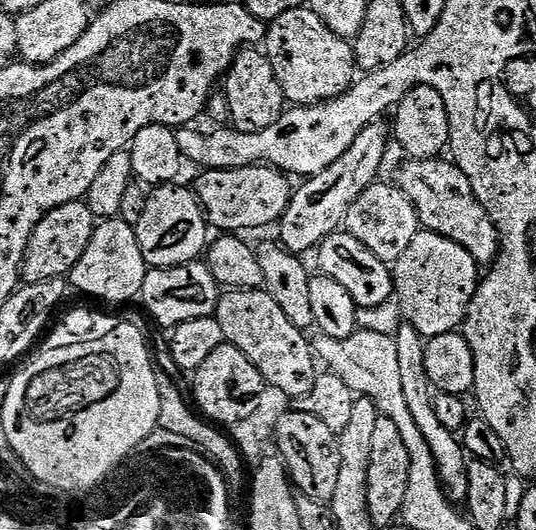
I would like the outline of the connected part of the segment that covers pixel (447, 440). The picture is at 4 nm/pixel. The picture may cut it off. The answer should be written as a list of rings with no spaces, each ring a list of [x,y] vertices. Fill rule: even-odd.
[[[406,324],[400,325],[399,331],[394,331],[395,347],[397,348],[397,365],[401,371],[401,388],[405,395],[405,405],[413,416],[414,423],[421,430],[421,436],[425,438],[425,444],[429,446],[429,452],[435,461],[436,472],[439,474],[439,482],[443,485],[443,491],[453,504],[463,504],[467,500],[467,464],[468,455],[465,453],[464,444],[437,416],[433,387],[425,372],[425,352],[427,342],[415,328]]]

